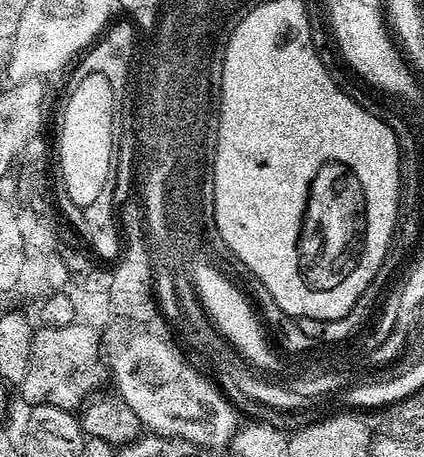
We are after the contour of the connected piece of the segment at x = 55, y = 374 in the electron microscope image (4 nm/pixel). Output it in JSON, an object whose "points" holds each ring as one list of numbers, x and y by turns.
{"points":[[88,323,40,327,32,334,30,367,26,367,26,379,18,387,18,393,31,405,53,405,76,411,101,388,104,377,106,381,102,337,100,341]]}

